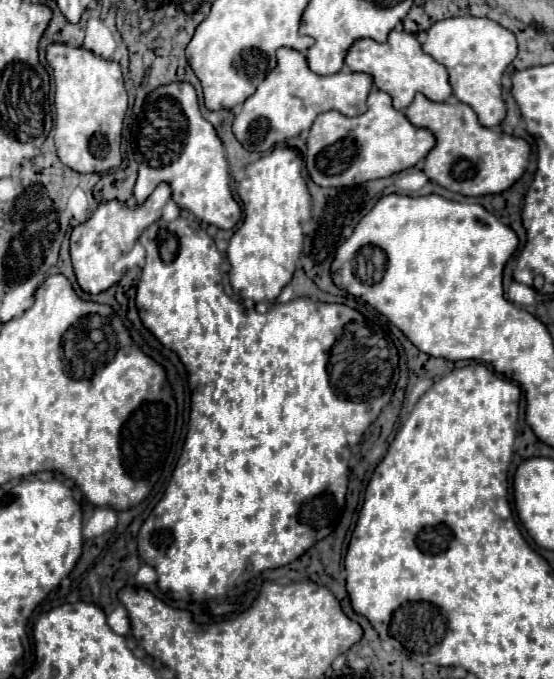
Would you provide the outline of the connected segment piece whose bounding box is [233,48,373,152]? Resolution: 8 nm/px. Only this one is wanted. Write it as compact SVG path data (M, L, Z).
M279 48L277 50L277 68L271 70L265 76L265 80L257 86L255 94L249 96L243 102L241 112L237 114L237 118L233 122L233 134L243 144L243 148L247 148L249 152L265 152L265 150L273 148L277 142L283 142L287 138L293 138L293 136L299 136L299 134L307 132L321 112L339 110L345 116L363 114L367 110L367 96L371 92L371 86L373 86L373 76L371 74L337 72L337 74L331 74L331 76L319 76L319 74L313 74L309 70L303 52L293 50L293 48Z

